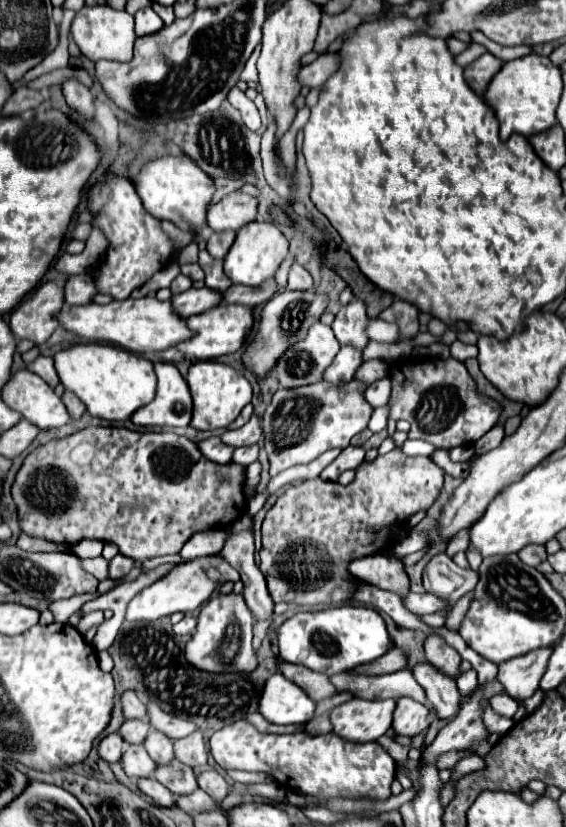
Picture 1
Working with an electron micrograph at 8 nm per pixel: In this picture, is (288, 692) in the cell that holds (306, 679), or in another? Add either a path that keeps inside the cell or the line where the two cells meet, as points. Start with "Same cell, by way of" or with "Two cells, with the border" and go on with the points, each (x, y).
Two cells, with the border (280, 673), (288, 681), (298, 684), (300, 689), (305, 690), (317, 702)

